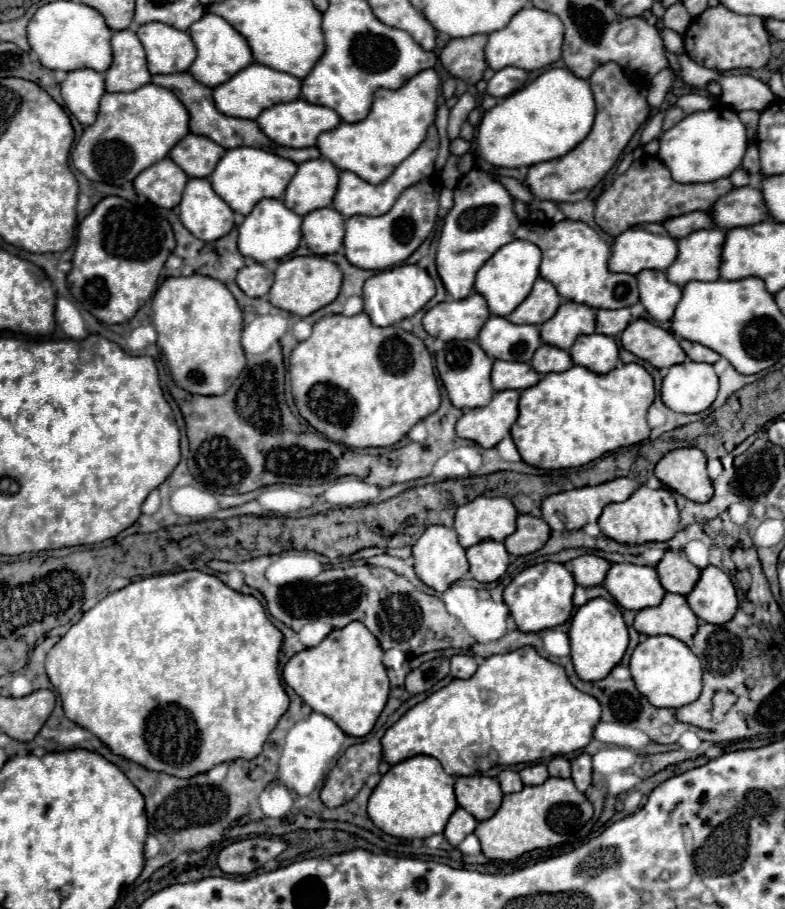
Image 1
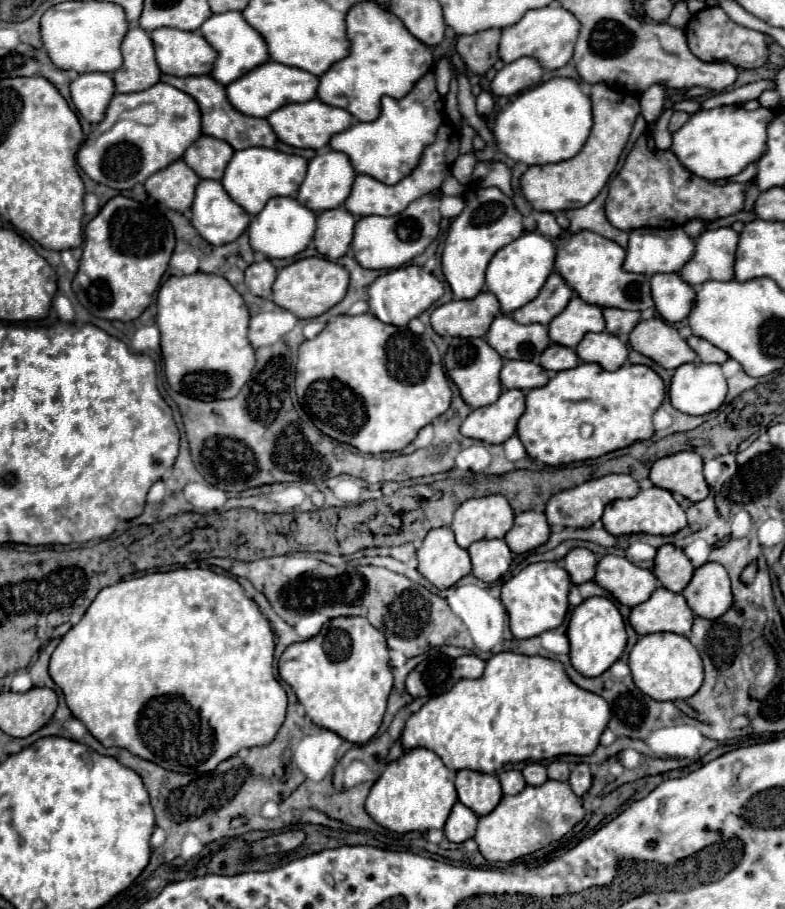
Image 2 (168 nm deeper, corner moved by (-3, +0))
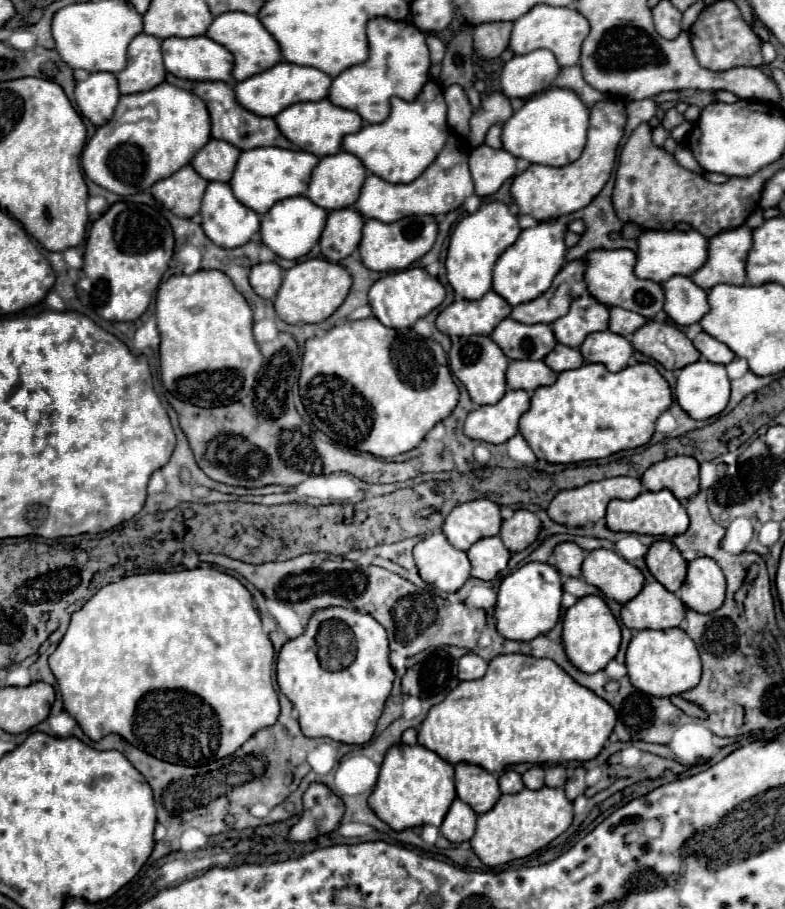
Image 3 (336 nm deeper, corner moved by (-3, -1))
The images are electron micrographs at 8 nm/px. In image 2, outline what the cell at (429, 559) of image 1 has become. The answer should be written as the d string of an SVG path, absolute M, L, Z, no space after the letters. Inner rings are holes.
M449 527L431 529L417 549L419 573L437 589L453 587L461 577L471 573L469 553L455 543Z

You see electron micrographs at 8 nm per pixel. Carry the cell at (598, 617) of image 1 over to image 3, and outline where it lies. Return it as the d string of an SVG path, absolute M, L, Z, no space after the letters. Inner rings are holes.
M585 596L565 610L561 638L569 662L585 674L595 674L617 656L621 644L621 628L601 596Z

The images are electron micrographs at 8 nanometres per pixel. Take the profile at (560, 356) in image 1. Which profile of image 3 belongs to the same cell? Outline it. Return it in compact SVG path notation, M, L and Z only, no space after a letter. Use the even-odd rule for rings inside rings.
M557 344L551 350L551 354L547 354L547 358L543 362L555 372L565 372L565 370L573 370L573 368L583 366L583 356L581 356L581 352L577 348Z

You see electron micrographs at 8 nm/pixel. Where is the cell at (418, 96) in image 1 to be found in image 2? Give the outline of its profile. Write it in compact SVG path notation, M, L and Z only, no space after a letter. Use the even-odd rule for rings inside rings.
M427 73L417 81L413 91L401 101L383 97L381 115L375 123L355 123L347 131L331 137L329 147L349 155L357 173L375 177L385 185L395 185L415 169L427 145L435 141L437 129L443 121L443 99L435 89L435 75Z

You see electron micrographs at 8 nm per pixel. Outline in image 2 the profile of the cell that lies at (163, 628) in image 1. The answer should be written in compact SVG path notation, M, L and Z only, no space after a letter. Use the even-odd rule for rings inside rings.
M175 569L167 573L149 573L143 577L133 577L127 581L119 581L99 591L95 601L85 611L83 619L69 629L69 633L55 647L49 663L49 675L55 685L63 691L67 707L73 717L83 721L87 731L105 747L123 747L133 755L139 755L147 761L159 763L165 769L173 769L177 773L205 773L213 771L221 761L233 757L243 747L267 745L277 735L279 727L285 721L287 695L283 687L273 677L273 631L265 615L259 611L257 603L249 599L243 587L231 575L219 575L211 569Z

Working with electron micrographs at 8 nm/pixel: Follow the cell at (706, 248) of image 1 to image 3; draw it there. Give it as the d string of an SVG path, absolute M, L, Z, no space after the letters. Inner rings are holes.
M739 226L709 238L707 262L691 274L691 280L709 290L715 284L745 284L745 258L751 248L751 228Z

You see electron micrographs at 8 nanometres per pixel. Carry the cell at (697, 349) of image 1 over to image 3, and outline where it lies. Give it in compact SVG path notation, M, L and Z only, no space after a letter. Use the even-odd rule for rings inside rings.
M699 332L699 334L695 336L693 346L695 346L695 348L701 352L701 356L703 356L705 360L709 360L709 362L729 364L729 362L735 358L735 354L733 354L725 344L721 344L719 340L711 338L711 336L705 334L705 332Z

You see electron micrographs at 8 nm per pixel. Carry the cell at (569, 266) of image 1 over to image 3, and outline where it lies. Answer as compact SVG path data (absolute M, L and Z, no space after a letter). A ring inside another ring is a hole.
M591 250L585 258L585 284L589 294L605 304L605 306L619 306L637 314L643 314L645 318L653 318L663 308L663 288L657 282L641 280L633 274L635 266L635 252L633 250Z

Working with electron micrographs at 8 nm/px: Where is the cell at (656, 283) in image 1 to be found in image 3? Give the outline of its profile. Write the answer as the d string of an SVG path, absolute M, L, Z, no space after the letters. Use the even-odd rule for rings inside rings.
M671 276L667 282L663 282L663 292L663 310L677 326L695 324L709 310L707 292L695 286L695 282L691 282L689 276Z

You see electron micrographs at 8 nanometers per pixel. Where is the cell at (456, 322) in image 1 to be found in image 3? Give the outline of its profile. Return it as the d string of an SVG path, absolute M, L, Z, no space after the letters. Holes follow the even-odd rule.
M493 290L479 300L455 300L437 316L437 330L447 336L485 334L511 314L511 306Z

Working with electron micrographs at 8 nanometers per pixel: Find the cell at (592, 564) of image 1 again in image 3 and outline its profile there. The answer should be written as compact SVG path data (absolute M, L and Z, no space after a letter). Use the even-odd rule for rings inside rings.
M573 542L559 544L553 552L553 556L557 560L557 570L565 576L573 576L573 578L581 576L581 564L585 560L585 554L587 552Z

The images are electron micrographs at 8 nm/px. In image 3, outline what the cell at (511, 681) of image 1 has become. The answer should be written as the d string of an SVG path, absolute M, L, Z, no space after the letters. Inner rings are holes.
M501 654L489 662L487 674L479 680L461 682L447 698L429 708L417 730L417 744L433 750L449 764L475 764L487 772L501 772L511 764L559 764L567 760L593 760L605 746L617 714L611 704L595 692L577 684L553 660L525 654Z

